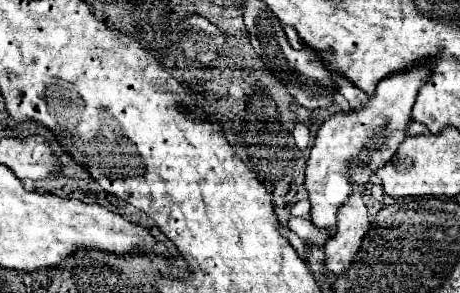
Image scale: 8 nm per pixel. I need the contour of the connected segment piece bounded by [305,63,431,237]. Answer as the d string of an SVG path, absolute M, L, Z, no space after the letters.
M419 65L415 69L409 69L407 73L395 73L383 81L379 81L375 95L369 97L367 105L359 111L351 113L337 113L331 119L327 119L321 129L317 131L315 145L311 149L311 155L307 159L305 167L305 189L309 193L309 203L311 203L311 221L317 229L325 229L329 237L335 235L335 219L339 207L347 201L347 197L359 187L365 185L379 167L383 167L397 151L399 143L405 139L405 127L411 123L411 107L415 103L419 87L427 81L429 75L429 65Z

